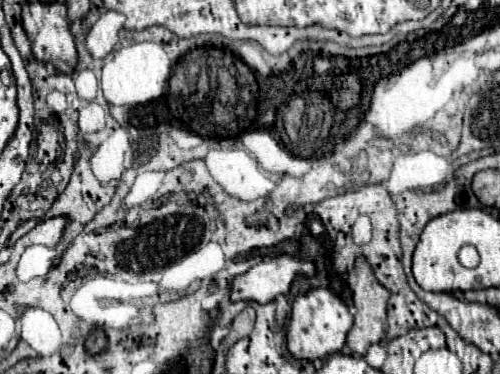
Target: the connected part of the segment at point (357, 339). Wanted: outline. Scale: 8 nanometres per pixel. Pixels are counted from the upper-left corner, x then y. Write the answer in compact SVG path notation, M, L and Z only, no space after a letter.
M359 255L355 259L353 269L347 273L349 279L349 287L351 287L353 303L357 313L354 313L354 323L347 335L347 347L353 353L365 355L369 345L373 343L381 343L387 335L387 303L389 303L389 291L385 287L381 287L373 275L373 269L369 267L367 259L363 255Z

